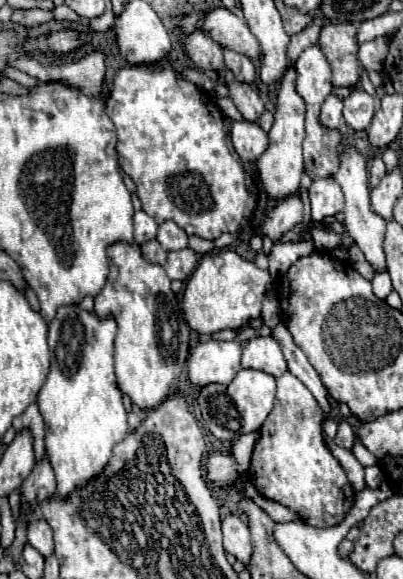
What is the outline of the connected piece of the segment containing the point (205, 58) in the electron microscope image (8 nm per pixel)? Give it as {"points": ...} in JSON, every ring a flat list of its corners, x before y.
{"points":[[194,31,186,41,186,51,190,61,204,71,220,73,224,71,224,59,222,59,222,47,214,43,210,37,206,37,202,31]]}

